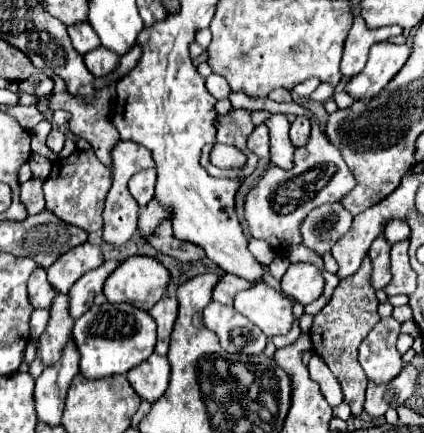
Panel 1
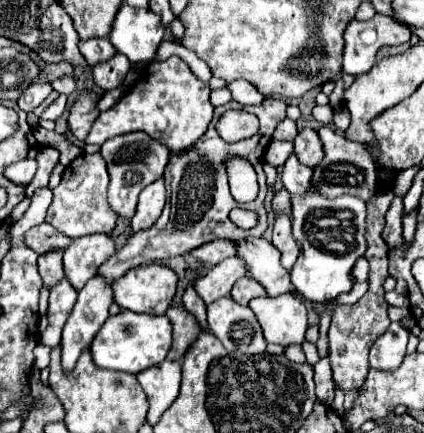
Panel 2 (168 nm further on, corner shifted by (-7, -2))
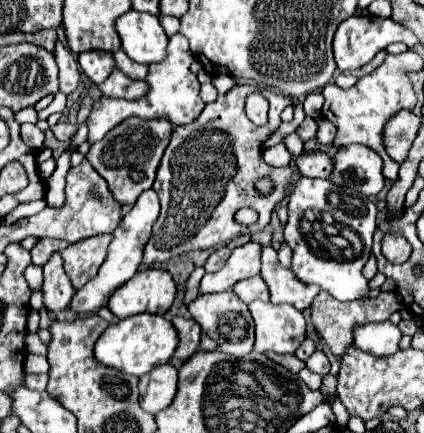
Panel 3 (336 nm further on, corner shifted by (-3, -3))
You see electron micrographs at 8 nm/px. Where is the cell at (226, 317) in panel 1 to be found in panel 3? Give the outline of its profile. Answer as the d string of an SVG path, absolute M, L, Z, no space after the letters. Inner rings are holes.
M231 290L221 294L201 294L197 300L193 300L187 306L193 320L201 326L201 330L217 344L217 348L229 356L243 358L253 350L255 344L255 328L253 318L245 302L239 302L237 296L233 296Z

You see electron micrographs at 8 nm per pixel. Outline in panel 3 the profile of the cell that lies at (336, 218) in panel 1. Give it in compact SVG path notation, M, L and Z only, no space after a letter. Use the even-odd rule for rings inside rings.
M297 178L287 194L289 220L285 224L285 242L293 250L291 272L303 284L317 284L341 302L357 298L376 298L381 289L369 289L361 268L371 256L371 238L377 228L377 206L369 196L339 188L331 180Z

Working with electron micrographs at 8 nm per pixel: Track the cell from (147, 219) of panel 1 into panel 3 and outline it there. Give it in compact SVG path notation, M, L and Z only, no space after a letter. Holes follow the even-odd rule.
M239 84L229 94L207 104L195 124L173 130L173 138L163 154L153 184L159 198L167 200L167 208L161 210L159 220L155 222L151 238L143 250L143 264L165 262L183 252L207 250L217 244L223 246L241 234L261 232L269 224L271 212L291 184L291 168L271 168L261 160L259 152L267 136L279 128L279 114L287 106L291 106L291 98L279 92L257 88L253 84ZM251 92L261 92L269 100L269 122L265 126L255 126L245 114L245 100ZM261 178L273 182L269 194L259 194L255 190L255 182ZM243 206L259 212L257 224L245 228L233 222L233 214Z

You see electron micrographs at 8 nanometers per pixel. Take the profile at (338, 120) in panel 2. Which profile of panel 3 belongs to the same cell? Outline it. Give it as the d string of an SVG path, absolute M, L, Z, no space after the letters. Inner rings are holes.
M319 118L319 130L317 130L316 139L320 144L331 144L335 140L337 128L331 120Z

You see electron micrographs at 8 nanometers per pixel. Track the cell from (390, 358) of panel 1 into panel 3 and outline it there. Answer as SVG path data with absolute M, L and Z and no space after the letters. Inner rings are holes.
M391 322L367 324L355 328L355 348L369 352L377 358L393 356L399 350L401 330Z

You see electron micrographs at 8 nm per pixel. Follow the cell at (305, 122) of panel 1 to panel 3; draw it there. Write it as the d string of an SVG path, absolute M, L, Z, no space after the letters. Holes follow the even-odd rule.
M309 150L301 152L297 158L297 168L303 176L309 178L327 178L331 172L331 158L323 150Z

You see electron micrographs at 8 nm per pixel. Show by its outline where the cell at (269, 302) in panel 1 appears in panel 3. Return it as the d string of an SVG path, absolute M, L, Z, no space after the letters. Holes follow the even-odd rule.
M255 300L249 304L255 320L255 350L295 354L305 340L305 318L291 304Z

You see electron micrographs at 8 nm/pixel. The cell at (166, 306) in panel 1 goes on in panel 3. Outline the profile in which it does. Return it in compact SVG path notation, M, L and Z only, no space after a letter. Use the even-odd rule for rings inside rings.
M173 316L171 318L177 334L179 334L179 344L177 344L177 350L175 354L171 356L171 364L175 368L179 368L197 348L199 348L199 336L201 336L201 328L199 324L195 324L195 320L191 318L185 318L185 316Z

